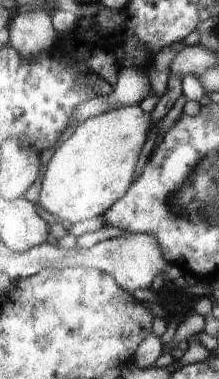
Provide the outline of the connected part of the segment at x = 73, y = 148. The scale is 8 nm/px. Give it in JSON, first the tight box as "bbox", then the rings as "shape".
{"bbox":[37,104,152,226],"shape":[[[140,104],[115,107],[72,126],[45,167],[37,203],[67,226],[99,218],[133,185],[135,165],[152,128],[152,115]]]}

